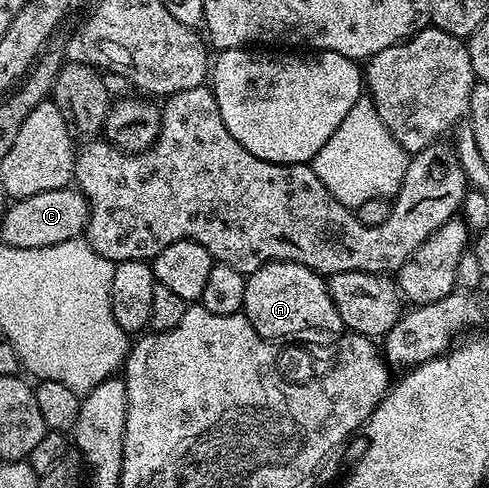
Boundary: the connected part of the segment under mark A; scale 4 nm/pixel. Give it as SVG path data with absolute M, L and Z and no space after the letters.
M268 263L248 276L243 293L243 313L247 321L251 321L255 333L270 341L281 341L284 335L297 335L300 331L337 333L343 327L328 282L298 263Z

